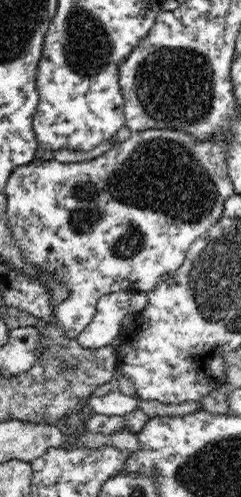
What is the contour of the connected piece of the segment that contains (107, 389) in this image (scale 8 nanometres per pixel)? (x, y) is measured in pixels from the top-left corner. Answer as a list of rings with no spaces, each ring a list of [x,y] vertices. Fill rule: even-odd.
[[[117,378],[101,384],[93,394],[87,404],[91,405],[95,413],[107,416],[125,416],[137,408],[139,400],[129,397],[119,391]]]

